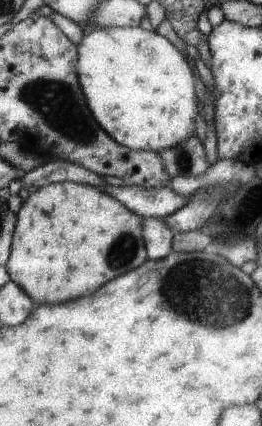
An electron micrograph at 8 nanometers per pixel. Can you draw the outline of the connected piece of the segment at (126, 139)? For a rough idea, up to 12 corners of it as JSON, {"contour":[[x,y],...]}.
{"contour":[[157,31],[79,42],[79,84],[119,144],[193,136],[195,77]]}

